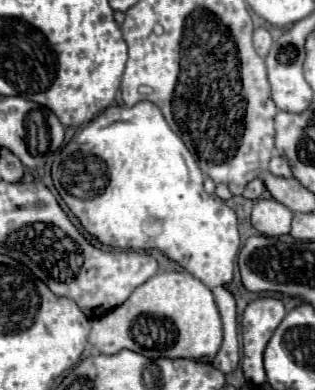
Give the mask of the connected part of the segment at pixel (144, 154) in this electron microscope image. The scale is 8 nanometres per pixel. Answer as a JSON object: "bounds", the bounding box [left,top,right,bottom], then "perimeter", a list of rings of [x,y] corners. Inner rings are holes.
{"bounds":[51,101,241,373],"perimeter":[[[141,101],[135,107],[107,107],[101,115],[91,119],[67,147],[61,149],[53,161],[51,175],[61,199],[81,221],[85,231],[99,243],[121,251],[159,249],[167,259],[179,263],[185,271],[201,279],[211,289],[225,331],[223,345],[213,365],[221,373],[233,373],[240,360],[235,295],[229,289],[229,283],[233,281],[235,259],[241,249],[237,215],[223,199],[209,195],[203,189],[205,177],[199,165],[191,157],[185,143],[171,131],[161,109],[149,101]]]}

